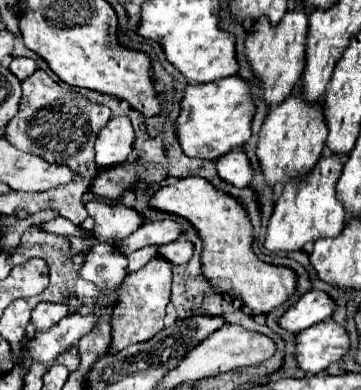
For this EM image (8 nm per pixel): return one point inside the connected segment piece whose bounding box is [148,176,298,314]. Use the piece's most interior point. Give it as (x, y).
(228, 263)

